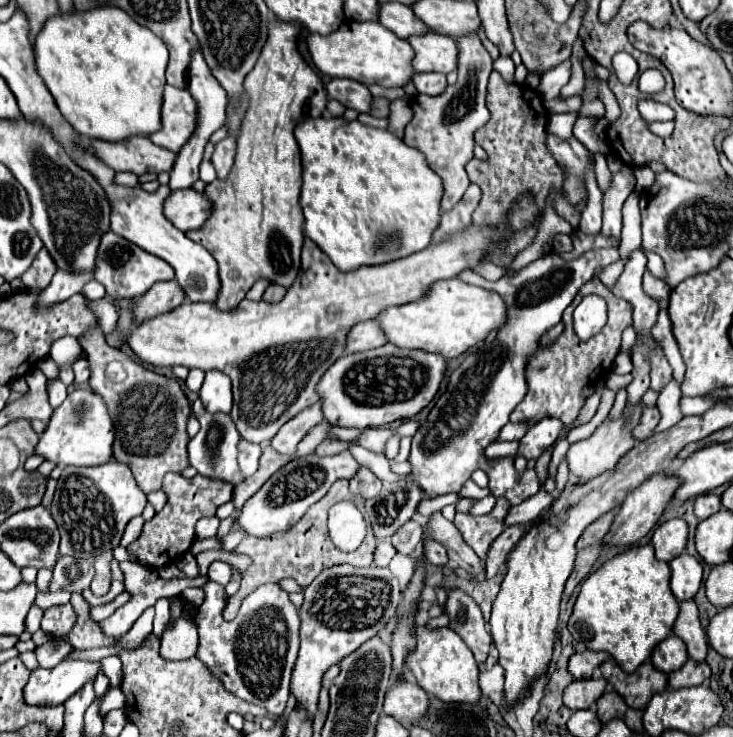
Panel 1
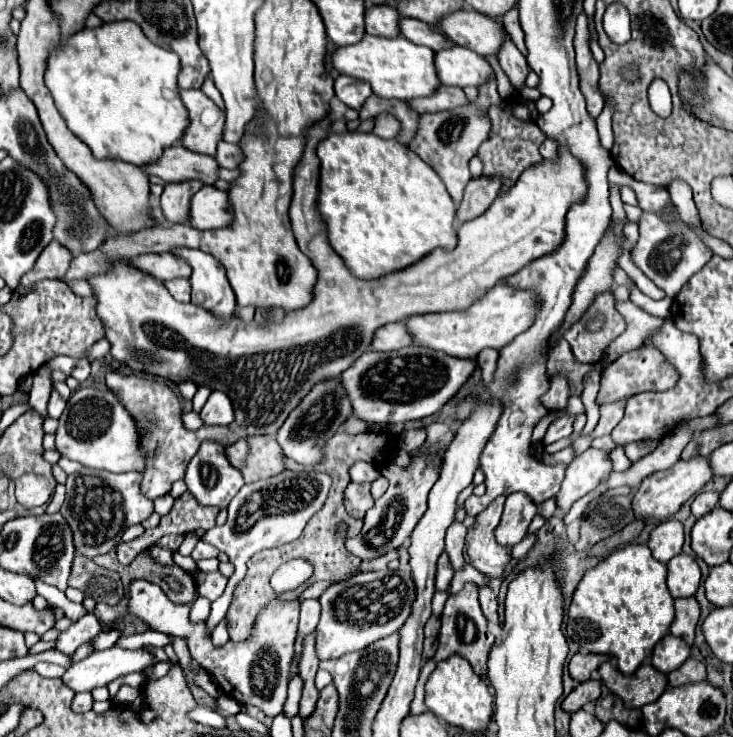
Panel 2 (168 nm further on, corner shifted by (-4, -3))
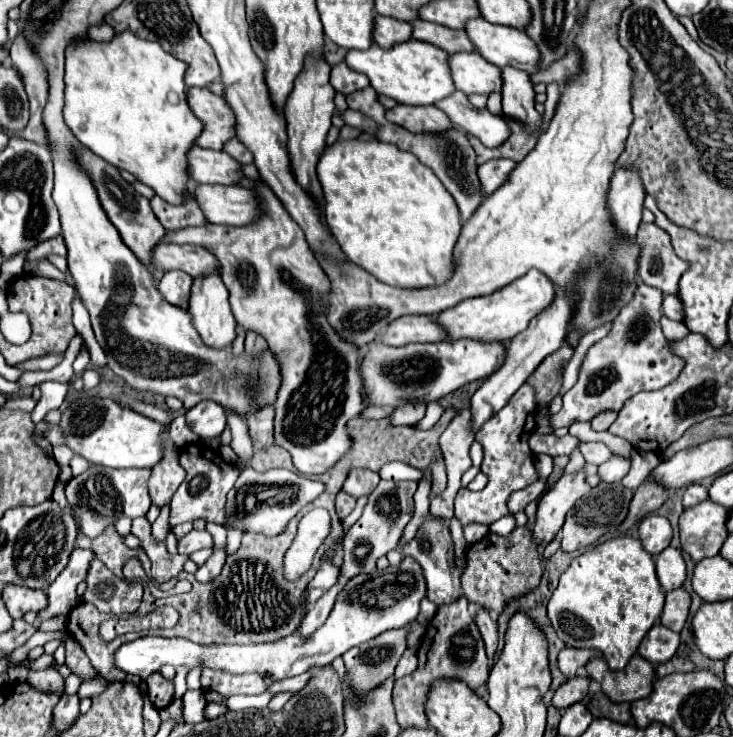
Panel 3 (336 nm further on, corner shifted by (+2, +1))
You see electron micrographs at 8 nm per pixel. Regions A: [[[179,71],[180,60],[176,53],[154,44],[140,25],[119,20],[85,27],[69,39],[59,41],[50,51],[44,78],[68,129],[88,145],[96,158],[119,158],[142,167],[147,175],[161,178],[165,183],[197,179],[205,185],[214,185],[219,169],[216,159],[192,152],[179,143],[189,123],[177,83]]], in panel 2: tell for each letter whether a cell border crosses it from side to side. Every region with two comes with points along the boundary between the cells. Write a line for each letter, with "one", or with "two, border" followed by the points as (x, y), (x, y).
A: two, border (178, 143), (167, 146), (156, 159), (141, 166)

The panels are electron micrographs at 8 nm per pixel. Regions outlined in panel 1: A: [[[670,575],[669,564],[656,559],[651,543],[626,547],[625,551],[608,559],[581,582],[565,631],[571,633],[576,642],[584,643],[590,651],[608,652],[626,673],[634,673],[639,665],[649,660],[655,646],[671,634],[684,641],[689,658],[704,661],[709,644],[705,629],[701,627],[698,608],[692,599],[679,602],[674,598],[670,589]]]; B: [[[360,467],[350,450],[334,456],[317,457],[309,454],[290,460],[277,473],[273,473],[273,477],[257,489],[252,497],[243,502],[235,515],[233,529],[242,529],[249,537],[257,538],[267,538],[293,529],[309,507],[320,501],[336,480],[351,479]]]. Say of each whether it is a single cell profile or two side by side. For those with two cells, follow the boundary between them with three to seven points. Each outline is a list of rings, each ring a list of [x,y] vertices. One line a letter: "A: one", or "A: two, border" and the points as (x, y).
A: two, border (679, 602), (678, 611), (671, 627), (673, 633)
B: one

